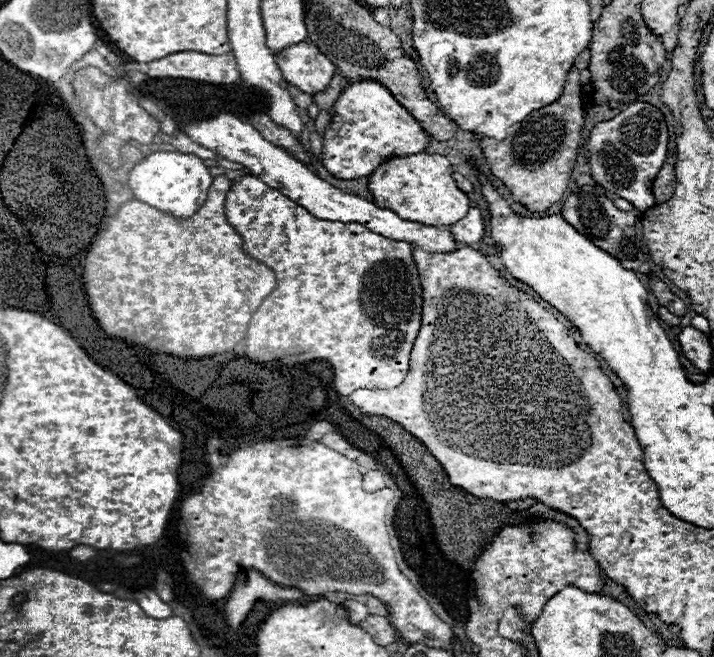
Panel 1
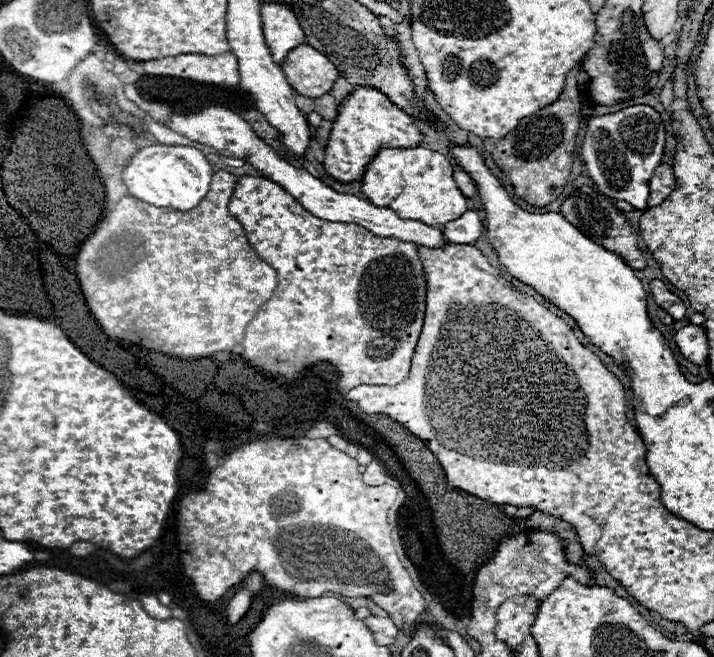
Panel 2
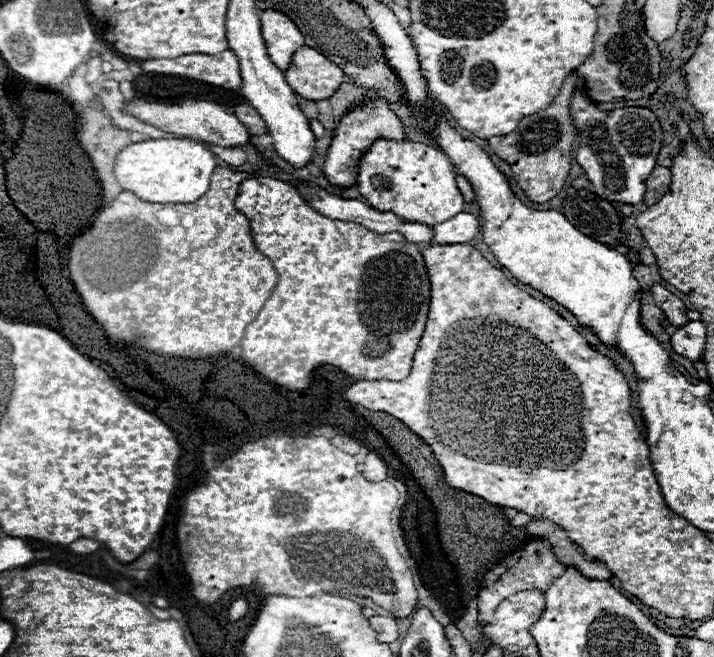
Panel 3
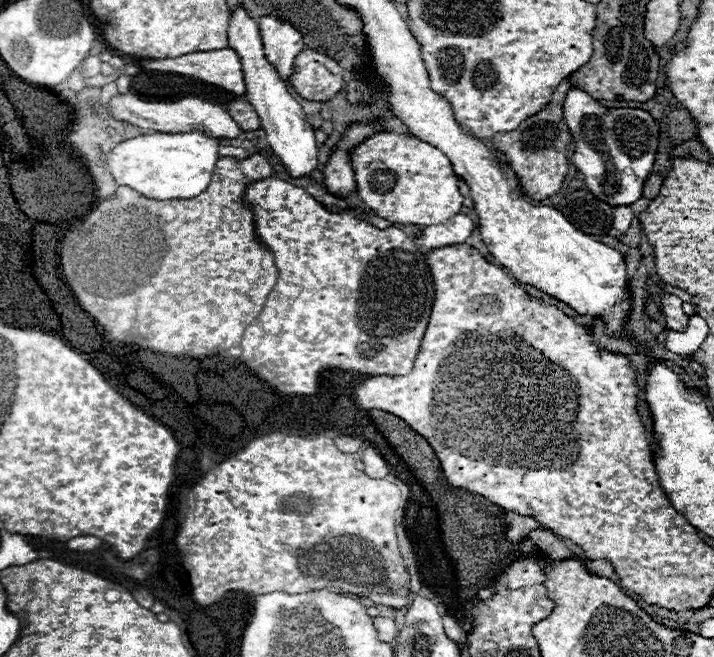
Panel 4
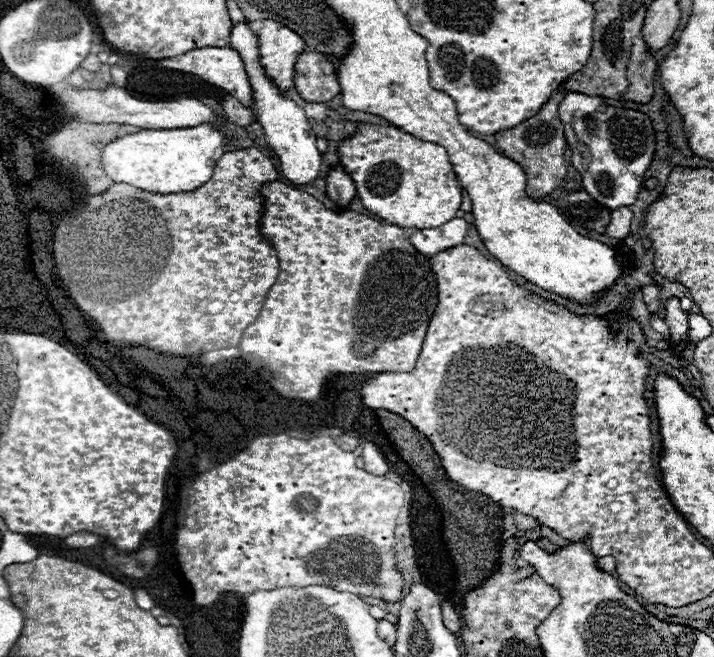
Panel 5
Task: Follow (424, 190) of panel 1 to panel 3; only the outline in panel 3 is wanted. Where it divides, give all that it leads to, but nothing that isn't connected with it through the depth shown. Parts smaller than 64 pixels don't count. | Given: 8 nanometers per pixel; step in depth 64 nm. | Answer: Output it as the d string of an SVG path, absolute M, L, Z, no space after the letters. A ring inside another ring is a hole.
M378 138L360 158L358 164L358 190L368 200L368 206L380 212L392 212L398 218L404 218L404 222L424 222L428 226L446 222L448 218L456 216L464 208L464 198L456 186L456 170L454 164L448 160L448 156L432 146L426 146L422 142L396 142Z

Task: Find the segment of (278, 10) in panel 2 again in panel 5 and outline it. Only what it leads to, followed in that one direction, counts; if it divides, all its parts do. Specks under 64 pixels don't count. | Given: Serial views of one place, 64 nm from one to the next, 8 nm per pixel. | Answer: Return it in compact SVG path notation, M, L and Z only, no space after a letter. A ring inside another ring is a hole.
M262 20L262 28L256 30L260 64L266 76L280 86L280 92L294 88L294 64L304 52L304 40L290 28L274 22Z

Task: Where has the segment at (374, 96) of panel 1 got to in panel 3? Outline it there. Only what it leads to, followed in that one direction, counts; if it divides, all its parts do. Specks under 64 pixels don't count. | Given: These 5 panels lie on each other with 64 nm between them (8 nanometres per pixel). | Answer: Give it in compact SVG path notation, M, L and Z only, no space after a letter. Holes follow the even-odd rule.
M374 100L372 104L364 104L364 106L354 106L352 112L348 112L338 128L336 134L332 138L332 144L328 148L326 154L326 162L324 162L324 176L332 186L352 186L356 184L356 176L358 176L358 162L360 162L360 154L366 150L368 144L372 144L376 138L392 138L392 140L406 140L404 136L404 126L398 120L398 116L380 100Z

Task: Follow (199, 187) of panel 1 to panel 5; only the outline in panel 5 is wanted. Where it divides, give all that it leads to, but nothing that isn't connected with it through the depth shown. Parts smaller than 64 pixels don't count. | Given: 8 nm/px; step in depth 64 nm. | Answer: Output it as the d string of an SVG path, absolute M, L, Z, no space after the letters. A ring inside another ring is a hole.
M210 122L192 128L174 130L140 130L118 136L102 148L100 164L114 182L126 182L148 192L186 192L202 186L212 178L212 170L226 152L228 136Z

